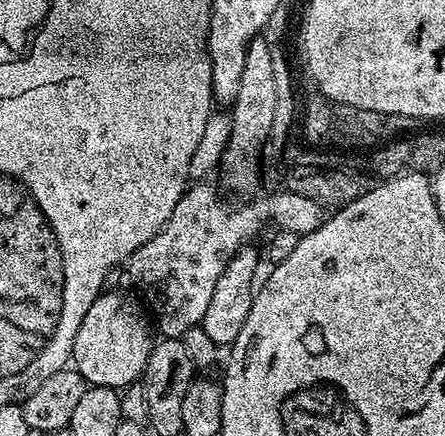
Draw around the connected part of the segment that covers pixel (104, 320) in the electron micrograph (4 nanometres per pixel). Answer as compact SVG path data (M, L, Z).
M122 290L101 293L81 321L73 341L71 361L89 385L122 390L145 375L154 334L145 307L137 297L134 298Z

